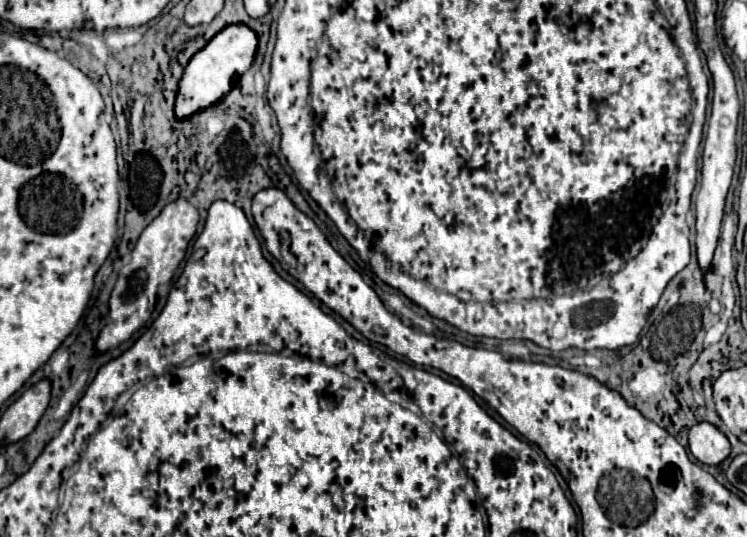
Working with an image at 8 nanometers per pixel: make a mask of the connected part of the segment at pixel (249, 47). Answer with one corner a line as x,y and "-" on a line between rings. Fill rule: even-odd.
237,23
221,29
199,53
193,55
193,59
185,69
175,101
177,119
185,119
223,99
237,85
239,77
251,67
255,51
257,51
257,33
251,27

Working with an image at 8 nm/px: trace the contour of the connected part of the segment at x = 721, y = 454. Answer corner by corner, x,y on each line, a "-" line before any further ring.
697,423
689,429
689,449
705,465
719,465
731,453
729,439
711,423

